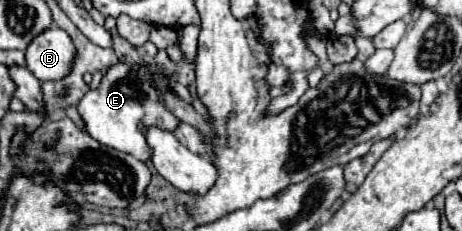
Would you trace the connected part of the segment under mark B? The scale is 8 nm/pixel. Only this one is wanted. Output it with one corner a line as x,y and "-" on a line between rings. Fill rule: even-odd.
53,25
47,31
39,33
27,45
25,67
39,81
61,79
69,73
73,57
75,57
75,47
71,43
71,37
63,29

